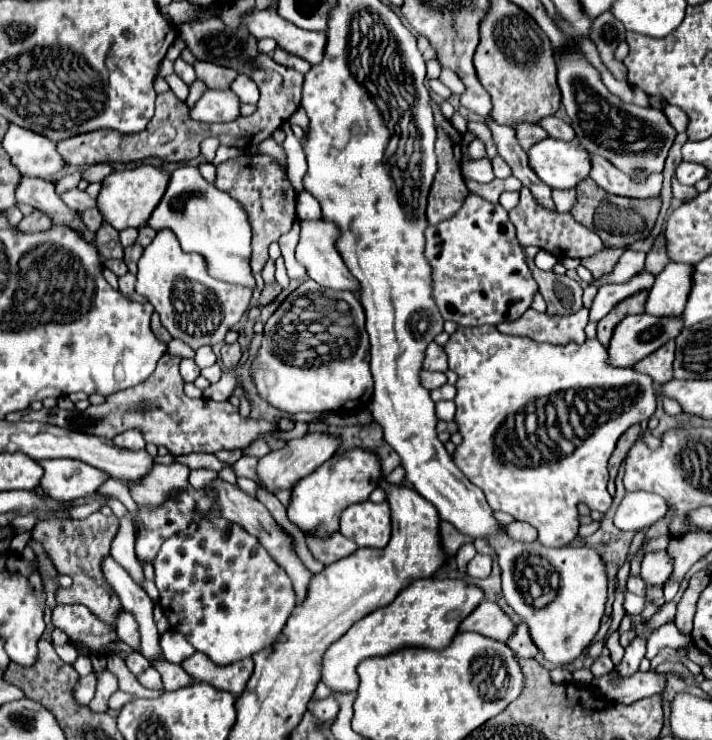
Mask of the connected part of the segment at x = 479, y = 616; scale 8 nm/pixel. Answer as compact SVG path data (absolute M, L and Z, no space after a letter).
M481 601L479 607L475 607L473 613L461 621L459 631L475 631L497 641L507 641L511 631L515 631L515 625L497 603Z

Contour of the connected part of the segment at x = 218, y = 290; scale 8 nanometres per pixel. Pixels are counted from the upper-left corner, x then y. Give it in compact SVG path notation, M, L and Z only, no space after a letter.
M159 231L153 243L145 247L139 259L135 291L155 307L161 325L171 337L187 343L195 351L205 345L213 347L223 343L227 331L247 313L251 299L251 291L245 287L231 287L229 283L209 277L203 257L197 253L183 253L171 231Z

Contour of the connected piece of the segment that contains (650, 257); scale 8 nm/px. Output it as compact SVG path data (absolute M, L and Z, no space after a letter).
M659 235L651 247L651 251L647 253L647 261L645 261L645 269L653 271L653 275L661 273L663 267L669 263L669 255L667 255L667 239L665 235Z

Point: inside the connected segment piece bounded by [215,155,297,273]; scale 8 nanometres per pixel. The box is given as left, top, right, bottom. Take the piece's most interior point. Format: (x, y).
(260, 182)

